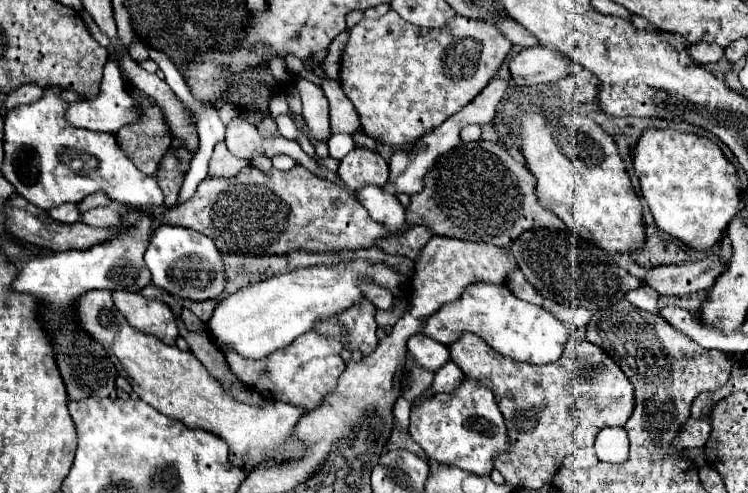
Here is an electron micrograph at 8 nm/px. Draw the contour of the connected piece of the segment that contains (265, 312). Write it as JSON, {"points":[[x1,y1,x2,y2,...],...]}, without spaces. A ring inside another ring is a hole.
{"points":[[353,261,349,265,339,263,335,267,307,267,257,281,233,295,227,295,217,303,211,319,207,321,207,331,219,347,227,345,245,359,263,359,265,355,291,345,299,335,311,331,315,321,329,319,357,303,361,299,361,291,357,287,359,273,387,287,393,295,403,295,403,281,407,281,407,277,401,277,383,263]]}

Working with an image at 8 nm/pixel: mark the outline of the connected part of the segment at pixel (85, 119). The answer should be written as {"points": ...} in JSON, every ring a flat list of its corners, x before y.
{"points":[[109,59,107,65,105,65,99,95,95,99,71,103,69,111,67,111,67,121,75,127,85,127,85,129,91,129,91,131,119,131,123,125,137,123,139,115,141,115,141,109,139,109,137,101,131,97,131,93,125,89,125,83,121,79,117,63,113,59]]}

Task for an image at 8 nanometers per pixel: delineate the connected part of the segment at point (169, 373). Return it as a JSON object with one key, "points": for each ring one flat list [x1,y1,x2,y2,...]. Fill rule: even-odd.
{"points":[[87,291,87,295,81,295,79,303,75,303,75,319,79,319,79,325,83,327,83,331,89,331,91,337,103,343,103,347,109,351,107,355,111,355,111,361,115,363,117,373,131,383,131,387,143,401,153,405,163,415,179,419,191,429,205,429,223,437,231,449,231,463,245,465,245,469,251,471,263,461,297,459,303,453,305,445,291,439,291,431,297,425,299,417,303,415,301,407,295,407,283,401,271,401,265,407,249,407,249,405,237,403,223,391,219,381,213,375,209,375,209,371,197,361,197,357,191,351,181,351,177,345,165,345,163,341,153,339,153,335,141,333,139,329,131,327,127,319,121,315,121,311,113,305,111,291]]}

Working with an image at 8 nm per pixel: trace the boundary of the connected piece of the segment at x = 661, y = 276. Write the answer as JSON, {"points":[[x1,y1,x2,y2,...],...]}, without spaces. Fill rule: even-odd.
{"points":[[707,257,703,261,685,261,681,265,667,265,649,269,641,283,663,295,689,295,695,291,707,291,715,279,723,273,725,265,719,257]]}

